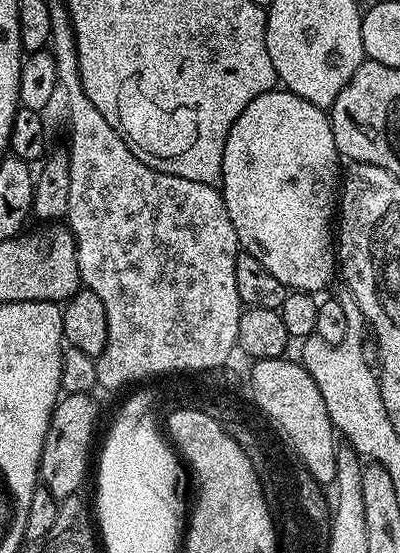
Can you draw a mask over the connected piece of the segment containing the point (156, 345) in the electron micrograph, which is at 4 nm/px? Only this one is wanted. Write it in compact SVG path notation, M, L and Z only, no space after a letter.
M69 77L69 89L73 89L73 111L67 115L69 122L69 143L67 150L70 159L71 191L68 196L69 212L67 214L67 228L73 234L77 243L77 269L81 272L81 283L84 288L95 291L99 299L103 299L103 307L107 311L107 347L95 359L97 362L97 383L103 390L121 389L132 381L152 379L155 372L160 369L180 368L181 366L206 366L216 365L221 358L231 355L233 348L238 346L239 323L243 306L239 299L239 291L235 287L235 263L239 246L235 227L231 227L231 215L227 215L225 200L221 197L220 188L217 185L207 183L191 183L191 179L179 179L179 175L167 175L163 171L155 171L143 163L127 147L127 143L99 115L99 107L87 99L87 95L81 97L77 93L77 85L73 85L73 77Z

